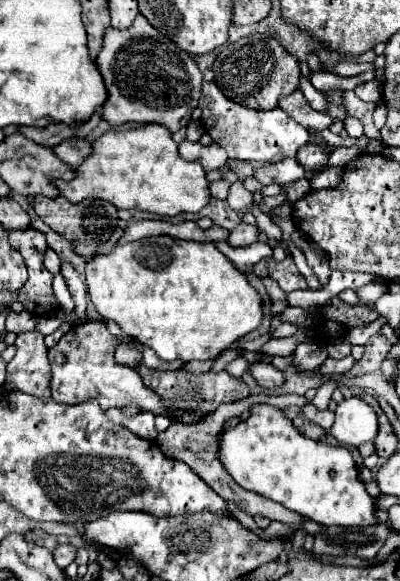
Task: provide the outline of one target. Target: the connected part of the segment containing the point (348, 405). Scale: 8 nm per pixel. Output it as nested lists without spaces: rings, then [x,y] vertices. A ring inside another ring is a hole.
[[[361,397],[343,399],[335,411],[331,435],[347,447],[359,447],[377,435],[377,413]]]

